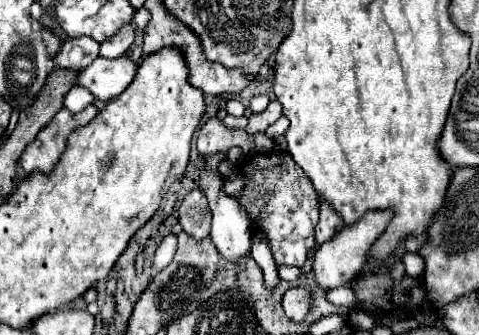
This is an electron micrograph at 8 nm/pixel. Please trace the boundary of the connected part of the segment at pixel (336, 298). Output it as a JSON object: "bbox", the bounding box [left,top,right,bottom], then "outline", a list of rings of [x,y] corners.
{"bbox":[328,286,354,306],"outline":[[[342,286],[342,288],[334,288],[334,290],[330,290],[330,292],[328,292],[328,298],[330,298],[332,302],[336,302],[336,304],[348,306],[348,302],[354,300],[354,294],[352,294],[352,290],[350,290],[348,286]]]}

